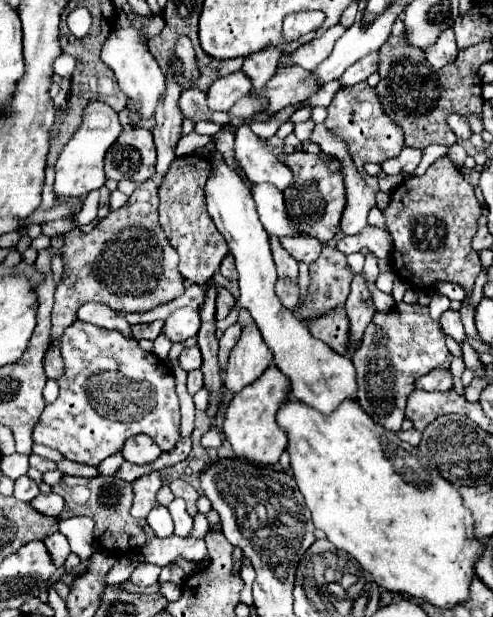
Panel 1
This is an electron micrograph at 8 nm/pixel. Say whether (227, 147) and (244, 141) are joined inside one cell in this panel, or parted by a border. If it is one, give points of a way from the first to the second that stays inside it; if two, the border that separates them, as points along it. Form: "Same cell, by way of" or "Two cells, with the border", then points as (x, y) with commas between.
Two cells, with the border (234, 132), (235, 158), (237, 159), (237, 162), (241, 165), (243, 172), (248, 176), (248, 179), (252, 183), (254, 183), (254, 185)

